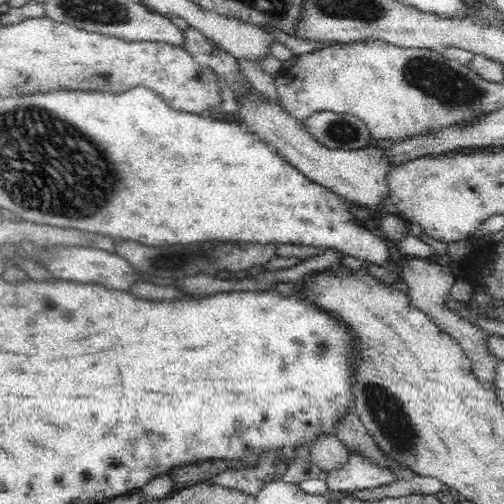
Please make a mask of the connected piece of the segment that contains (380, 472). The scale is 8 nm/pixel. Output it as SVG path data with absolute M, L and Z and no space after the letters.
M352 453L342 470L328 474L326 485L330 492L348 493L349 491L377 488L393 483L394 479L394 474L390 470L372 466L362 456Z

